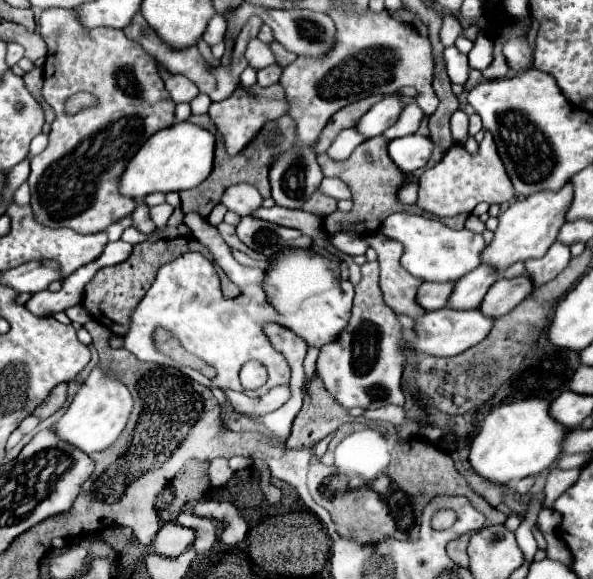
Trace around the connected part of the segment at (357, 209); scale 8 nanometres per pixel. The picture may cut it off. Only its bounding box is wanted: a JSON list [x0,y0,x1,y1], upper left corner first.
[325,135,421,237]

